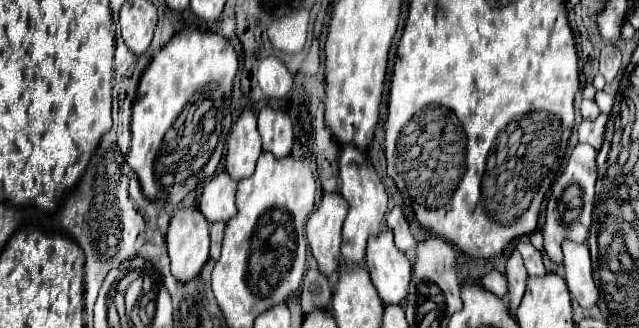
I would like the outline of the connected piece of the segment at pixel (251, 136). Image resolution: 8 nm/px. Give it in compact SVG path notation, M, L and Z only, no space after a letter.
M245 110L227 136L225 168L231 174L231 178L243 180L251 176L259 154L261 154L261 136L257 132L257 116L251 110Z

